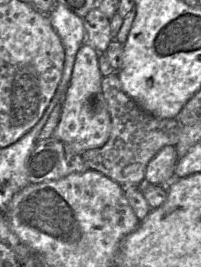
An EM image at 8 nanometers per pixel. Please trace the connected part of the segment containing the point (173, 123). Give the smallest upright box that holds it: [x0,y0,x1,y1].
[82,73,182,188]

